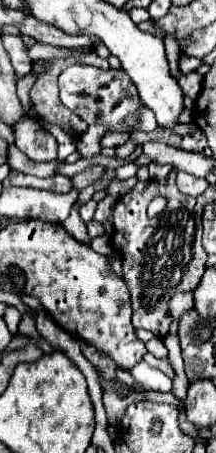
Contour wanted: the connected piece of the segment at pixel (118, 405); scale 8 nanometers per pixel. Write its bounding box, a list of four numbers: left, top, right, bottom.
[104,392,145,424]

